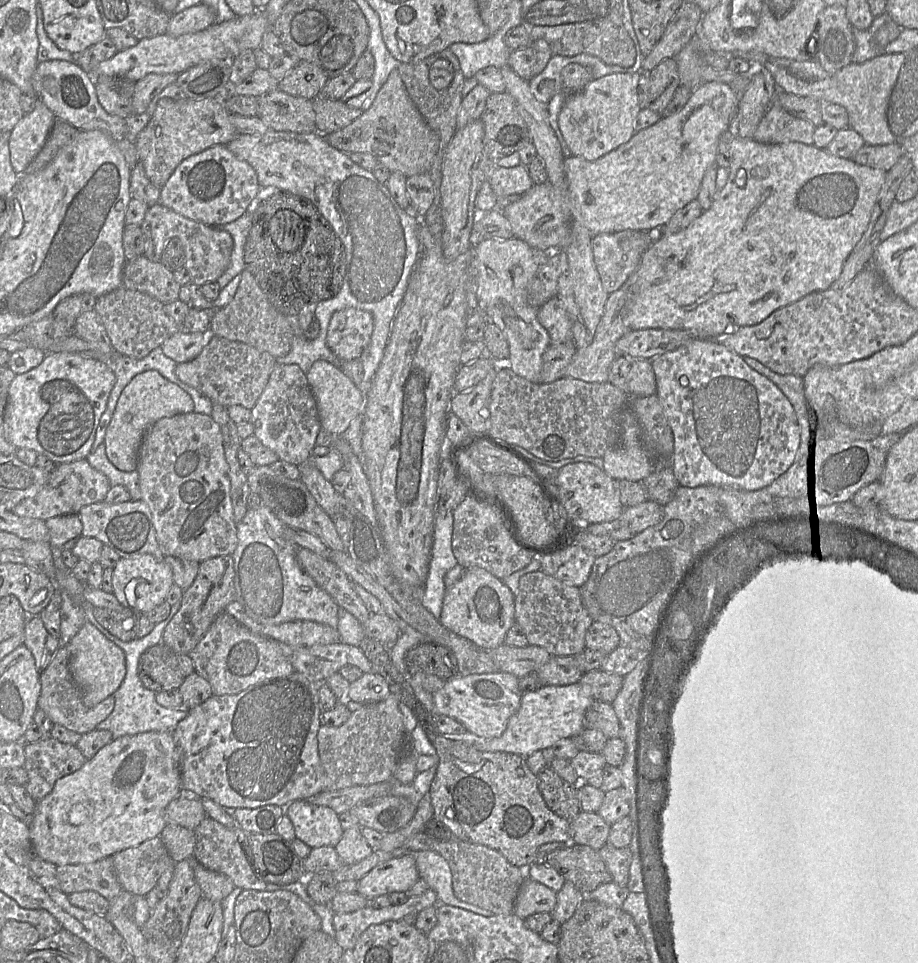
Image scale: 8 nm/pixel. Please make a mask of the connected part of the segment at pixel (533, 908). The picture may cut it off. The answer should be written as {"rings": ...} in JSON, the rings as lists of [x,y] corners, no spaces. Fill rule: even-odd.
{"rings":[[[530,878],[521,884],[514,903],[513,914],[524,920],[536,913],[552,913],[557,893]]]}

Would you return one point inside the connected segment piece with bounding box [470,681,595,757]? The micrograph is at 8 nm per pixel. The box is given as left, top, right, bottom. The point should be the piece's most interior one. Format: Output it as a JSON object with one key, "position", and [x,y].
{"position":[546,715]}

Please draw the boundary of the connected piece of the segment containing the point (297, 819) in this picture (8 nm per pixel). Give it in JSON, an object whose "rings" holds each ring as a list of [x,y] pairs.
{"rings":[[[297,800],[285,807],[295,835],[311,848],[335,847],[343,835],[339,815],[330,807]]]}

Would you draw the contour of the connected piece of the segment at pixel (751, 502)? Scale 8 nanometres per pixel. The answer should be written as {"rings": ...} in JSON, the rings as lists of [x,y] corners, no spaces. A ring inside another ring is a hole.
{"rings":[[[743,357],[743,359],[748,366],[776,384],[789,399],[800,425],[800,443],[791,466],[768,486],[753,491],[713,486],[718,489],[719,501],[727,517],[738,529],[747,528],[757,522],[789,518],[829,519],[829,508],[816,505],[819,502],[815,500],[813,492],[808,486],[808,471],[819,458],[819,451],[821,451],[821,413],[815,412],[806,399],[803,377],[778,374],[754,358]]]}

